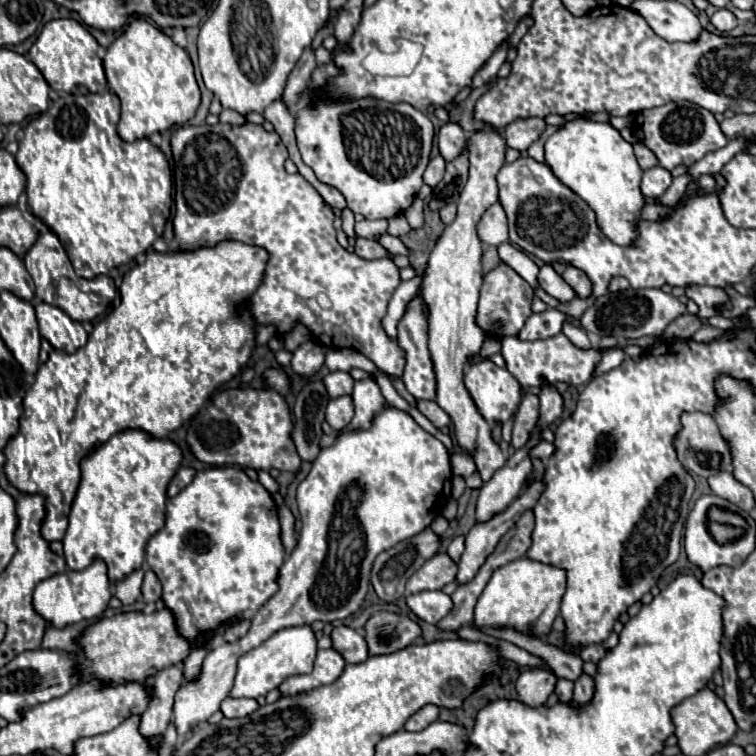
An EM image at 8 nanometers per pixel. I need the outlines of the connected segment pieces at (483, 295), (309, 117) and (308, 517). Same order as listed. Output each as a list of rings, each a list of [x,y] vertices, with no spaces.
[[[502,263],[500,267],[496,267],[484,277],[480,289],[480,303],[478,303],[478,325],[496,337],[516,335],[522,329],[524,321],[532,315],[530,311],[532,297],[534,297],[534,289],[518,273],[514,273],[508,265]]]
[[[366,97],[362,101],[330,105],[318,101],[316,109],[302,109],[296,119],[296,139],[304,163],[316,173],[320,183],[336,187],[348,203],[352,213],[364,215],[366,219],[390,219],[410,207],[416,193],[420,191],[422,173],[428,165],[434,127],[432,121],[412,105],[390,105],[386,101],[374,101]]]
[[[384,405],[382,411],[372,419],[370,429],[346,431],[336,437],[330,447],[324,447],[314,461],[308,477],[298,485],[298,509],[302,517],[302,535],[292,555],[284,561],[278,573],[278,593],[274,593],[252,617],[252,625],[244,637],[236,643],[220,641],[206,657],[202,665],[202,681],[194,685],[182,685],[174,703],[174,723],[178,735],[184,737],[194,725],[206,721],[212,713],[220,709],[222,699],[230,695],[236,661],[250,649],[264,643],[270,635],[284,627],[310,625],[314,621],[332,623],[338,619],[348,619],[362,609],[364,597],[370,587],[370,573],[374,559],[394,547],[398,541],[410,539],[422,533],[438,515],[442,515],[446,503],[450,501],[452,489],[450,455],[448,449],[430,433],[426,433],[410,413]]]

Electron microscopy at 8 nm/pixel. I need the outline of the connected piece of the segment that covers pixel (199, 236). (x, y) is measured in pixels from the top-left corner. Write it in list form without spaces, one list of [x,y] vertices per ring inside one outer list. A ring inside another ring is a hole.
[[[218,123],[200,127],[182,125],[172,133],[172,153],[176,185],[174,235],[180,241],[180,249],[216,245],[224,239],[236,239],[248,245],[264,247],[270,253],[270,261],[266,265],[264,283],[252,297],[252,313],[256,323],[274,323],[280,335],[290,331],[296,323],[302,323],[322,345],[356,349],[374,361],[384,373],[402,379],[406,353],[384,333],[380,325],[380,319],[386,313],[386,305],[400,285],[400,269],[388,257],[366,261],[356,253],[348,253],[340,247],[336,241],[332,209],[324,203],[318,191],[304,177],[300,177],[300,173],[286,173],[284,161],[288,159],[288,149],[276,131],[266,131],[262,125],[252,123]],[[320,293],[330,299],[330,309],[322,309],[318,305]]]

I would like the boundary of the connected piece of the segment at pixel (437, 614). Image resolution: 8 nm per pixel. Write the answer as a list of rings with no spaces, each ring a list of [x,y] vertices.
[[[430,591],[430,593],[414,593],[406,597],[406,607],[426,623],[436,625],[448,611],[452,609],[452,599],[444,595],[442,591]]]

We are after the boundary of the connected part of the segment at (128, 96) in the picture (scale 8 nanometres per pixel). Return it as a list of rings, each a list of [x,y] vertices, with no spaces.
[[[134,19],[128,23],[124,33],[108,47],[104,55],[104,71],[110,89],[118,95],[122,103],[122,113],[118,121],[118,135],[124,141],[136,141],[142,137],[150,137],[152,133],[162,133],[172,125],[182,125],[190,121],[200,105],[200,89],[194,79],[194,67],[186,49],[176,45],[166,33],[162,33],[156,25],[146,19]]]

